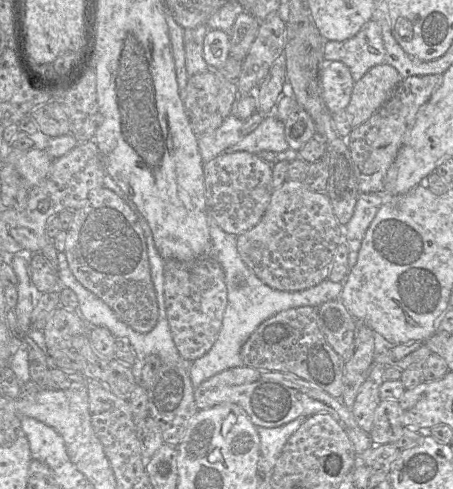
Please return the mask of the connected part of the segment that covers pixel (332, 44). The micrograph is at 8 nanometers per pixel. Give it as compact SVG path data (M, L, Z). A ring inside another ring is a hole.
M371 19L348 40L324 41L323 57L325 62L343 62L350 69L353 81L359 81L372 67L385 63L379 25Z

